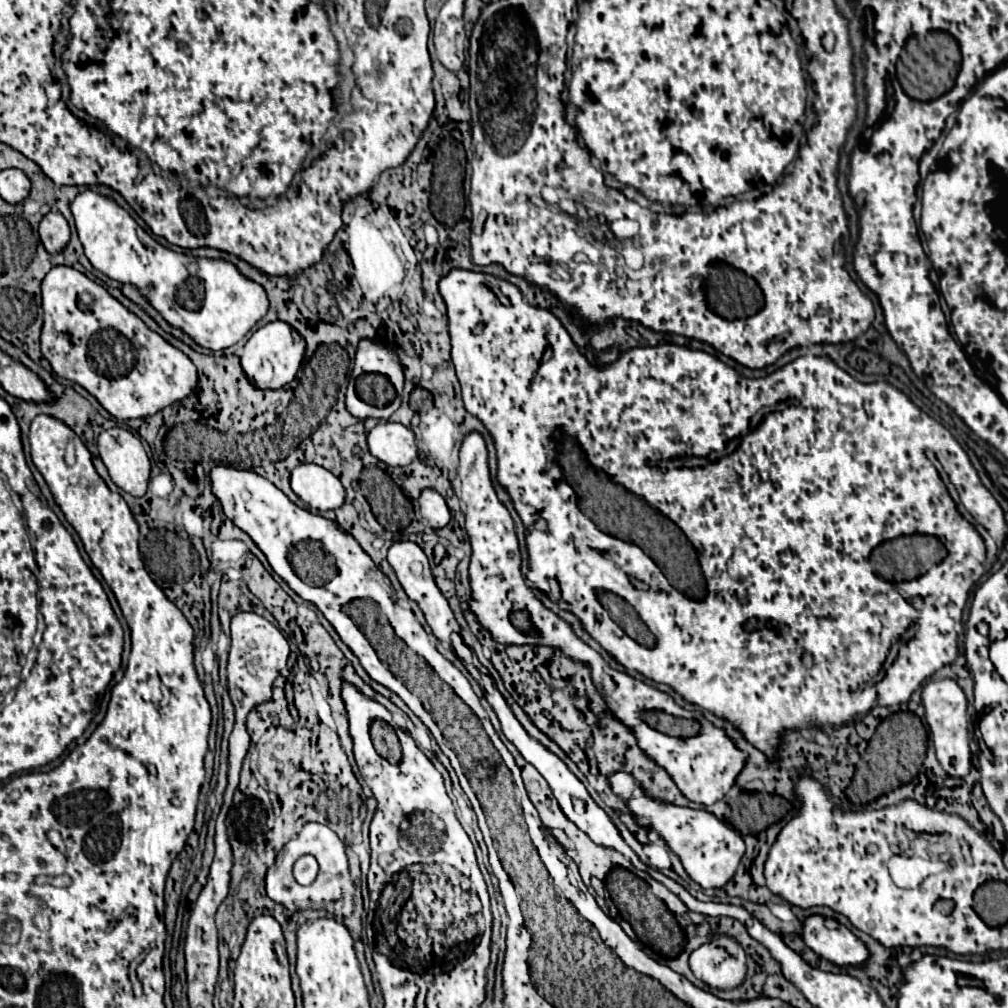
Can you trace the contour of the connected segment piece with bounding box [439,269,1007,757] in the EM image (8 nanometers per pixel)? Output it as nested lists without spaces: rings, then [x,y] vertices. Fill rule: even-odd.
[[[453,269],[449,275],[445,275],[441,281],[439,281],[439,291],[441,291],[441,295],[443,295],[443,299],[445,299],[445,305],[447,305],[447,313],[449,313],[449,335],[451,335],[451,345],[453,345],[453,349],[451,349],[451,357],[453,357],[453,365],[455,365],[455,371],[457,371],[457,379],[459,379],[459,383],[461,383],[461,391],[463,391],[463,401],[465,401],[465,409],[469,411],[469,413],[473,413],[475,417],[479,417],[483,423],[485,423],[485,427],[491,431],[491,435],[493,435],[493,441],[495,441],[495,449],[497,449],[497,465],[499,465],[499,471],[497,471],[497,479],[499,479],[499,483],[509,491],[509,495],[511,495],[511,499],[513,499],[513,503],[515,503],[515,509],[517,509],[517,513],[519,513],[519,517],[523,519],[523,523],[525,523],[525,529],[527,529],[527,549],[529,549],[529,581],[533,581],[535,583],[535,587],[539,587],[539,589],[543,589],[551,599],[555,599],[563,609],[567,609],[567,611],[573,611],[579,619],[581,619],[581,623],[583,623],[583,627],[587,629],[587,633],[593,637],[593,639],[597,639],[599,643],[601,643],[601,647],[603,649],[607,649],[621,665],[625,665],[627,669],[633,669],[633,671],[639,671],[639,673],[643,673],[645,677],[649,677],[649,679],[653,679],[653,681],[659,681],[659,683],[667,683],[667,685],[671,685],[679,695],[683,695],[685,697],[685,701],[689,701],[689,703],[695,703],[695,705],[699,705],[699,707],[703,707],[703,709],[709,709],[711,713],[715,713],[715,715],[719,715],[719,717],[725,717],[725,719],[729,719],[729,721],[733,721],[735,725],[739,725],[739,729],[745,733],[745,737],[755,745],[755,747],[759,747],[763,753],[767,753],[769,757],[775,753],[775,745],[779,743],[779,735],[781,735],[781,731],[783,729],[805,729],[805,727],[811,727],[811,725],[817,725],[817,727],[821,727],[823,731],[829,731],[829,729],[837,729],[839,725],[843,725],[843,723],[847,723],[849,719],[855,719],[855,717],[861,717],[861,715],[865,715],[868,713],[873,707],[879,706],[893,706],[897,704],[902,704],[911,697],[911,693],[927,679],[927,677],[931,677],[937,669],[941,669],[943,665],[947,665],[947,663],[953,663],[955,661],[955,657],[957,657],[957,640],[958,640],[958,631],[964,630],[964,625],[962,623],[962,615],[963,609],[966,606],[966,603],[969,598],[969,592],[971,589],[974,588],[975,583],[987,573],[987,567],[985,567],[985,543],[983,543],[983,539],[975,527],[975,535],[973,535],[972,525],[966,519],[962,517],[952,517],[952,519],[946,521],[944,523],[944,527],[942,527],[942,514],[960,514],[957,510],[957,506],[953,497],[951,497],[947,491],[947,488],[944,486],[942,481],[939,478],[938,472],[936,469],[933,469],[933,465],[929,463],[929,459],[925,457],[925,449],[933,449],[933,453],[935,453],[935,457],[941,461],[941,465],[943,465],[943,469],[947,471],[947,475],[949,475],[949,481],[951,483],[955,483],[955,491],[957,491],[957,495],[959,495],[959,499],[961,499],[961,503],[963,503],[963,507],[971,513],[971,517],[975,519],[975,523],[979,523],[995,541],[997,541],[997,547],[1001,549],[1003,547],[1003,541],[1005,541],[1005,535],[1007,535],[1007,523],[1005,523],[1005,519],[1003,519],[1003,511],[1001,511],[1001,507],[999,507],[999,503],[995,501],[995,497],[983,487],[983,483],[981,483],[981,479],[977,477],[977,471],[975,471],[975,467],[971,465],[971,461],[969,461],[969,457],[967,457],[967,453],[961,449],[961,445],[955,441],[955,437],[941,425],[941,423],[937,423],[935,419],[931,419],[929,415],[925,415],[919,407],[915,407],[901,391],[897,391],[895,387],[891,387],[891,385],[887,385],[887,383],[871,383],[871,385],[863,385],[863,383],[859,383],[859,381],[855,381],[851,375],[847,375],[843,369],[839,369],[829,357],[817,357],[817,355],[803,355],[803,357],[799,357],[799,359],[795,359],[793,363],[789,363],[789,365],[785,365],[783,369],[779,369],[779,371],[775,371],[775,373],[771,373],[771,375],[767,375],[767,377],[763,377],[763,379],[745,379],[745,377],[739,377],[739,373],[735,371],[735,369],[731,369],[731,367],[727,367],[727,365],[723,365],[717,357],[713,357],[713,355],[707,355],[707,353],[703,353],[703,351],[693,351],[693,349],[687,349],[687,347],[679,347],[679,345],[659,345],[659,347],[637,347],[637,349],[631,349],[631,351],[627,351],[627,353],[623,353],[615,363],[611,363],[611,365],[607,365],[607,367],[593,367],[593,365],[589,365],[587,363],[587,359],[579,353],[579,349],[577,349],[577,345],[571,341],[571,337],[569,337],[569,333],[565,331],[565,327],[561,325],[561,321],[551,313],[551,311],[545,311],[545,309],[537,309],[537,307],[531,307],[525,299],[523,299],[523,295],[519,293],[519,289],[517,287],[513,287],[511,283],[507,283],[507,281],[499,281],[499,279],[495,279],[495,277],[491,277],[491,275],[483,275],[483,273],[475,273],[475,271],[463,271],[463,269]],[[479,323],[483,323],[483,331],[477,331],[477,325]],[[765,407],[777,407],[775,411],[771,411],[769,415],[765,415],[763,417],[763,421],[755,427],[755,413],[757,411],[761,411],[761,409],[765,409]],[[559,439],[563,441],[563,439],[577,439],[577,443],[579,443],[579,447],[583,447],[583,453],[585,453],[585,459],[587,459],[587,465],[591,465],[591,467],[599,467],[599,471],[603,471],[605,475],[597,475],[597,473],[593,473],[587,465],[585,465],[585,459],[583,459],[583,453],[581,453],[581,449],[575,445],[575,443],[571,443],[571,441],[565,441],[563,445],[561,445],[561,451],[559,451]],[[733,441],[739,441],[739,447],[737,447],[737,451],[735,453],[731,453],[731,455],[723,455],[721,459],[717,459],[717,461],[709,461],[709,463],[705,463],[703,467],[693,467],[693,459],[695,457],[709,457],[711,453],[723,453],[725,449],[727,449],[727,445],[729,443],[733,443]],[[559,463],[561,463],[561,467],[565,469],[565,479],[577,489],[577,493],[579,493],[579,507],[583,509],[583,511],[579,511],[579,507],[577,507],[577,503],[575,503],[575,491],[571,491],[571,485],[569,483],[563,483],[563,469],[559,467]],[[637,495],[643,495],[643,499],[647,499],[647,503],[651,503],[651,507],[655,507],[655,511],[651,509],[651,507],[643,507],[643,499],[639,499]],[[913,533],[923,533],[923,535],[932,535],[936,536],[941,542],[943,541],[943,545],[945,545],[945,549],[947,549],[947,557],[937,565],[937,569],[931,569],[931,571],[927,571],[921,579],[915,579],[915,581],[909,581],[909,583],[887,583],[885,579],[881,579],[881,577],[877,577],[875,573],[873,573],[873,569],[871,569],[871,563],[869,563],[869,553],[877,547],[877,545],[881,545],[881,543],[885,543],[885,541],[889,541],[889,539],[897,539],[897,537],[901,537],[901,535],[913,535]],[[599,591],[609,591],[609,593],[615,593],[615,595],[619,595],[619,597],[623,597],[629,605],[633,605],[633,609],[639,613],[639,617],[645,621],[645,625],[651,629],[651,633],[657,637],[657,647],[655,649],[645,649],[645,647],[641,647],[639,643],[635,643],[631,637],[627,637],[627,633],[609,617],[609,611],[601,605],[601,601],[599,601],[599,597],[597,597],[597,593]],[[815,603],[831,603],[831,605],[825,605],[825,607],[821,607],[821,609],[831,609],[831,615],[825,615],[825,619],[823,621],[819,621],[819,619],[815,619]],[[889,653],[897,653],[897,657],[895,657],[895,663],[891,663],[890,667],[885,667],[885,661],[887,659],[887,655]]]

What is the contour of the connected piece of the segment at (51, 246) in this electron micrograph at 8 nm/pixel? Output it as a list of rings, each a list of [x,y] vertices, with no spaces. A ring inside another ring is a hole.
[[[51,211],[43,217],[39,225],[39,235],[47,253],[53,255],[53,253],[61,253],[67,247],[71,231],[65,217],[59,211]]]

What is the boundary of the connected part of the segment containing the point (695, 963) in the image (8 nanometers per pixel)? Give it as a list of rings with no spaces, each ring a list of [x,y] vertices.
[[[717,935],[711,943],[693,951],[689,967],[697,979],[723,991],[739,987],[747,977],[745,951],[727,935]]]

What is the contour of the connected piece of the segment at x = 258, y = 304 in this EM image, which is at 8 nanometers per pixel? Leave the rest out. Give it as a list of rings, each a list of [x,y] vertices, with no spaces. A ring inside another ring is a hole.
[[[91,189],[75,197],[71,211],[91,265],[119,283],[135,285],[171,327],[187,333],[197,345],[211,351],[227,349],[239,343],[265,317],[269,307],[265,289],[245,279],[235,265],[193,259],[159,245],[123,207]]]

